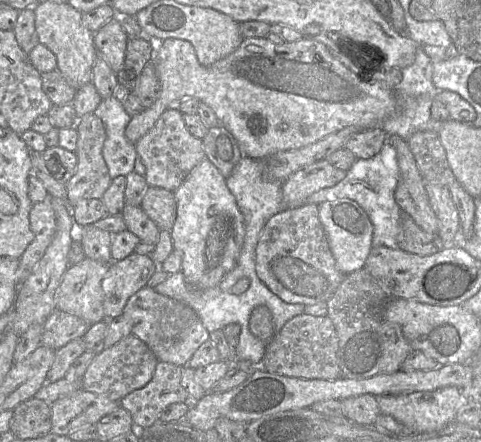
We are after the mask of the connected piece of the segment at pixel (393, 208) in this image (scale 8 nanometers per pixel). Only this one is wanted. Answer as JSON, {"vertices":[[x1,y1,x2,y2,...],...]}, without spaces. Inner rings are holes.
{"vertices":[[387,140,380,152,370,159,357,159,346,172,346,176,333,187,323,188,308,198,308,203,321,204,337,199,351,199,358,203,367,213,373,225,372,248,388,247,397,248,397,236,402,210,395,201,395,190,399,181,399,166,397,154,393,145]]}

